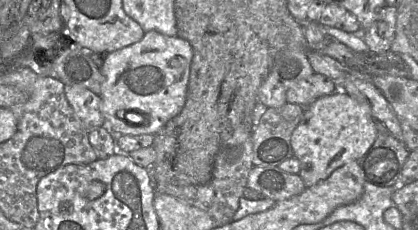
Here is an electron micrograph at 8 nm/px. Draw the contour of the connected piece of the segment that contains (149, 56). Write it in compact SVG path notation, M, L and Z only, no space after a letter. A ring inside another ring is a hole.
M158 31L145 32L143 38L124 48L110 52L101 68L103 83L100 93L101 112L105 123L116 135L156 135L165 124L178 115L185 106L188 81L193 58L191 44L180 36L167 36ZM136 111L145 118L142 124L131 124L122 113Z

